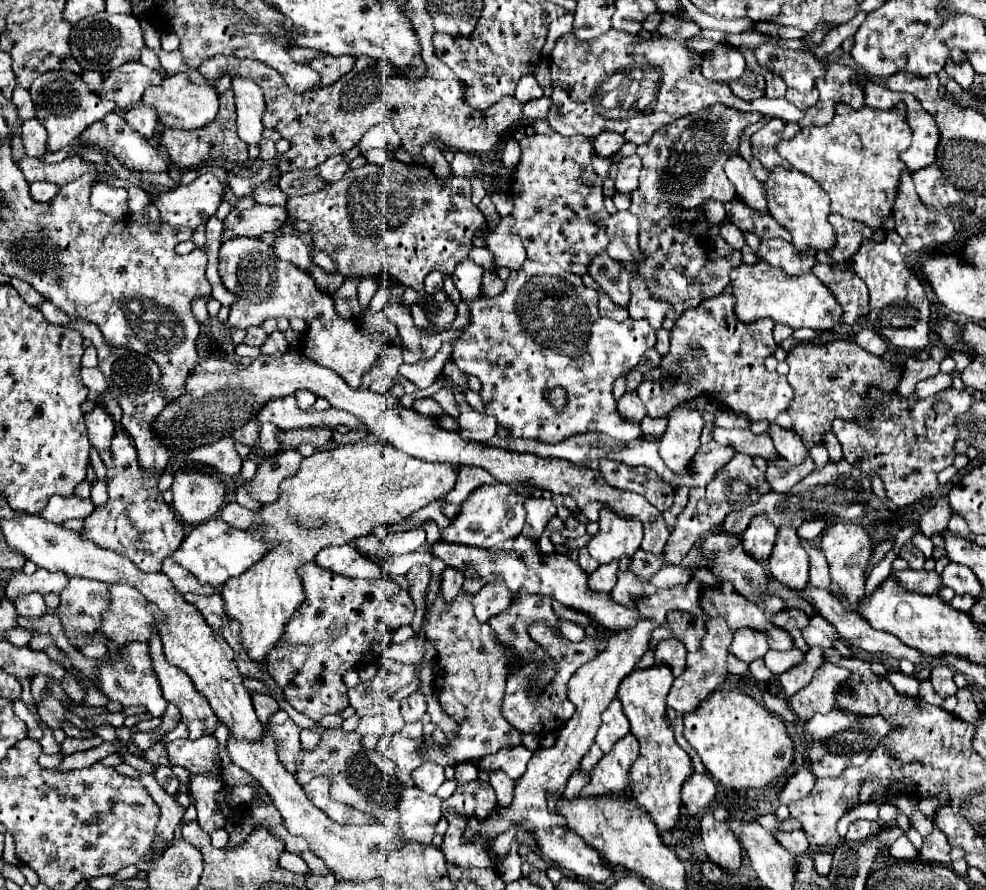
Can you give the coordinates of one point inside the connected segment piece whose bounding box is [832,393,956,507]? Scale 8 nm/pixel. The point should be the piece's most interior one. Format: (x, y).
(911, 444)

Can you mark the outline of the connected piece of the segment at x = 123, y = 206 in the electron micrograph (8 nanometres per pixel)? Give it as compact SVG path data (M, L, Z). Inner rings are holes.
M96 183L90 203L94 209L110 213L112 217L128 215L128 189L114 189L106 183Z

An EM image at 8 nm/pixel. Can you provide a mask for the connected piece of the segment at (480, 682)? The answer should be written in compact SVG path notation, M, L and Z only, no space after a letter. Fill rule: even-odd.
M460 591L460 595L452 601L452 605L446 605L438 597L436 603L428 609L428 619L424 623L424 631L426 631L428 641L438 651L436 665L434 665L434 683L436 683L440 705L446 711L446 715L456 721L458 729L456 729L456 737L452 741L448 741L446 745L422 743L422 747L418 749L418 755L422 757L422 761L430 761L430 763L436 763L442 767L454 767L458 763L466 763L466 761L496 753L498 749L502 749L506 745L520 745L522 735L502 715L502 699L504 699L506 675L508 675L506 673L506 657L502 657L502 649L498 649L498 641L494 641L494 631L490 629L490 625L480 623L474 617L472 597L464 595Z

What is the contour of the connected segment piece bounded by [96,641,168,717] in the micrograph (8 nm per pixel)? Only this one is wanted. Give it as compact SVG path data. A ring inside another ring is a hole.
M130 641L120 649L120 659L108 659L96 669L96 687L106 695L110 701L118 701L122 707L128 705L140 705L146 707L146 713L152 717L162 717L168 701L162 697L162 691L158 689L158 681L154 681L154 671L150 669L150 653L146 649L146 643Z

